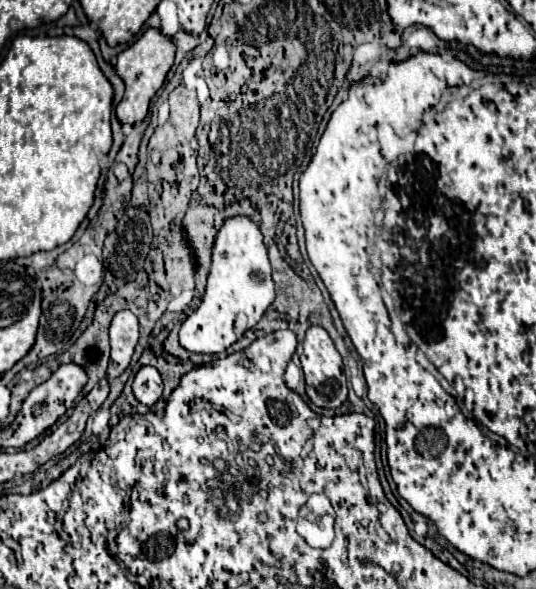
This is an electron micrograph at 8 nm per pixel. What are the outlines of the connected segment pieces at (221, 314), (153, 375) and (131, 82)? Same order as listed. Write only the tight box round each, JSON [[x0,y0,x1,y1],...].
[[180,216,274,354],[132,366,164,406],[116,28,176,124]]

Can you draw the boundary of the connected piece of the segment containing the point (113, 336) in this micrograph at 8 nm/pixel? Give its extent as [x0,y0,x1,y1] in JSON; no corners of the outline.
[110,310,140,376]

